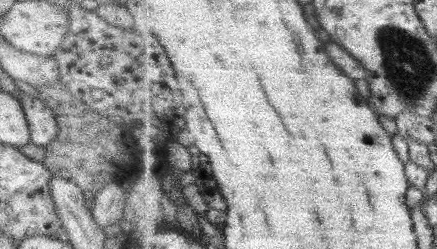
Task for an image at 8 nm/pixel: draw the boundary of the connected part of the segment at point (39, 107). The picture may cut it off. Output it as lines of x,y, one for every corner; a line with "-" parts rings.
18,90
20,105
29,130
29,141
45,147
57,135
57,122
54,113
38,97

